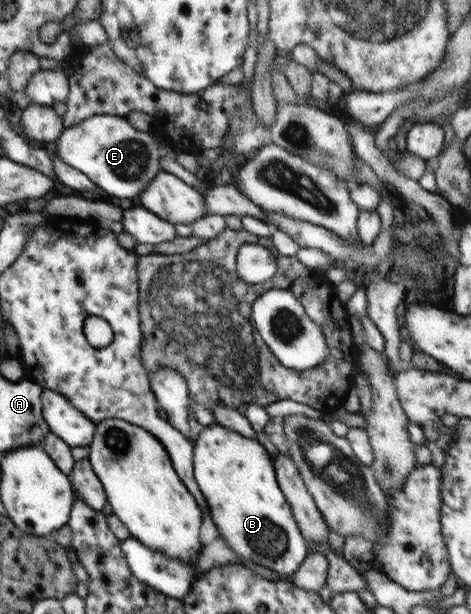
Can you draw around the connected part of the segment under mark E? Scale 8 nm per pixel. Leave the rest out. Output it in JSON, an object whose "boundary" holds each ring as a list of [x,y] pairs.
{"boundary":[[[94,115],[73,127],[66,127],[55,142],[57,149],[53,155],[57,159],[87,175],[111,197],[138,199],[155,175],[162,171],[159,161],[163,152],[154,133],[133,128],[124,116]]]}

